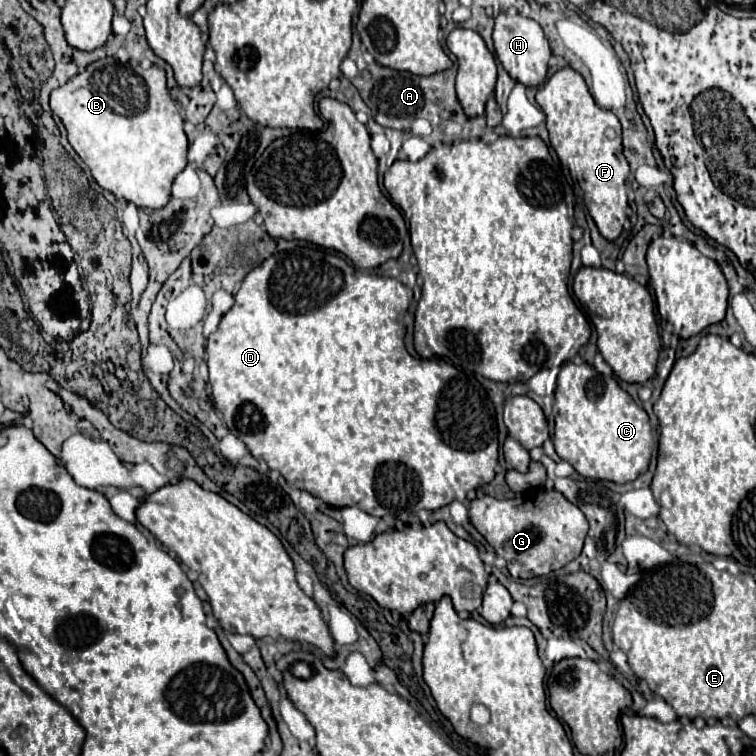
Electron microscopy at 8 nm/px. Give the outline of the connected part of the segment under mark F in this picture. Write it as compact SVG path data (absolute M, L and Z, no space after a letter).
M572 68L558 70L538 90L536 102L546 114L546 128L554 152L562 165L568 166L572 178L582 188L584 202L600 234L614 242L622 232L622 224L626 222L626 192L630 176L629 164L622 156L622 132L618 118L610 110L596 106L584 78Z

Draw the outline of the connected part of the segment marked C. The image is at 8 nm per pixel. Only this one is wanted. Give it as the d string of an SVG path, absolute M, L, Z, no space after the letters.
M566 362L558 374L554 402L556 454L570 462L580 476L624 484L648 470L652 452L648 414L634 404L632 396L612 376L600 376L590 364L576 366L574 362Z

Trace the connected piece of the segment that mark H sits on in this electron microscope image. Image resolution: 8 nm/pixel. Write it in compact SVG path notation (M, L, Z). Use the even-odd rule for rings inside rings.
M502 12L496 18L494 26L494 50L498 60L502 62L504 70L510 74L512 80L524 86L540 86L546 80L548 60L550 60L550 46L538 22L520 16L518 12Z

